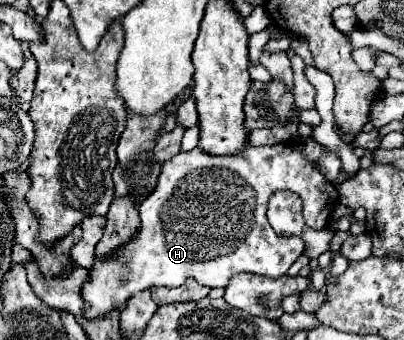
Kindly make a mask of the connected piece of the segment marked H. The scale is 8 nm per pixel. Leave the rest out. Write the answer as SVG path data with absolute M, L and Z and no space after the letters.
M280 143L280 145L266 145L266 147L252 147L252 145L246 145L246 149L240 153L240 155L234 155L234 157L210 157L208 153L202 153L202 149L194 147L192 151L180 151L178 155L174 155L172 159L168 159L164 165L162 165L162 173L158 177L158 185L154 189L154 193L150 193L150 197L144 199L144 203L140 205L140 229L134 233L134 237L130 241L126 241L124 245L120 245L118 249L112 251L110 257L106 259L100 259L96 257L92 269L90 269L90 275L88 275L88 281L82 285L82 299L86 303L84 311L82 311L82 317L86 321L92 321L92 319L98 319L98 317L104 317L116 309L122 309L124 303L144 291L144 289L152 289L152 287L178 287L178 285L184 285L184 281L188 277L194 277L198 283L206 285L206 287L226 287L228 285L228 279L234 277L234 273L258 273L258 275L264 275L264 277L270 277L270 279L278 279L282 275L286 275L288 267L302 255L304 251L304 241L300 237L282 237L278 233L274 233L274 229L270 227L268 219L266 219L266 209L268 209L268 199L272 193L280 191L280 189L288 189L288 191L302 191L302 201L304 201L304 209L306 211L320 211L320 229L326 227L328 219L330 219L330 213L334 209L334 203L338 201L338 193L336 193L336 187L318 171L318 167L302 153L302 149L294 143Z

